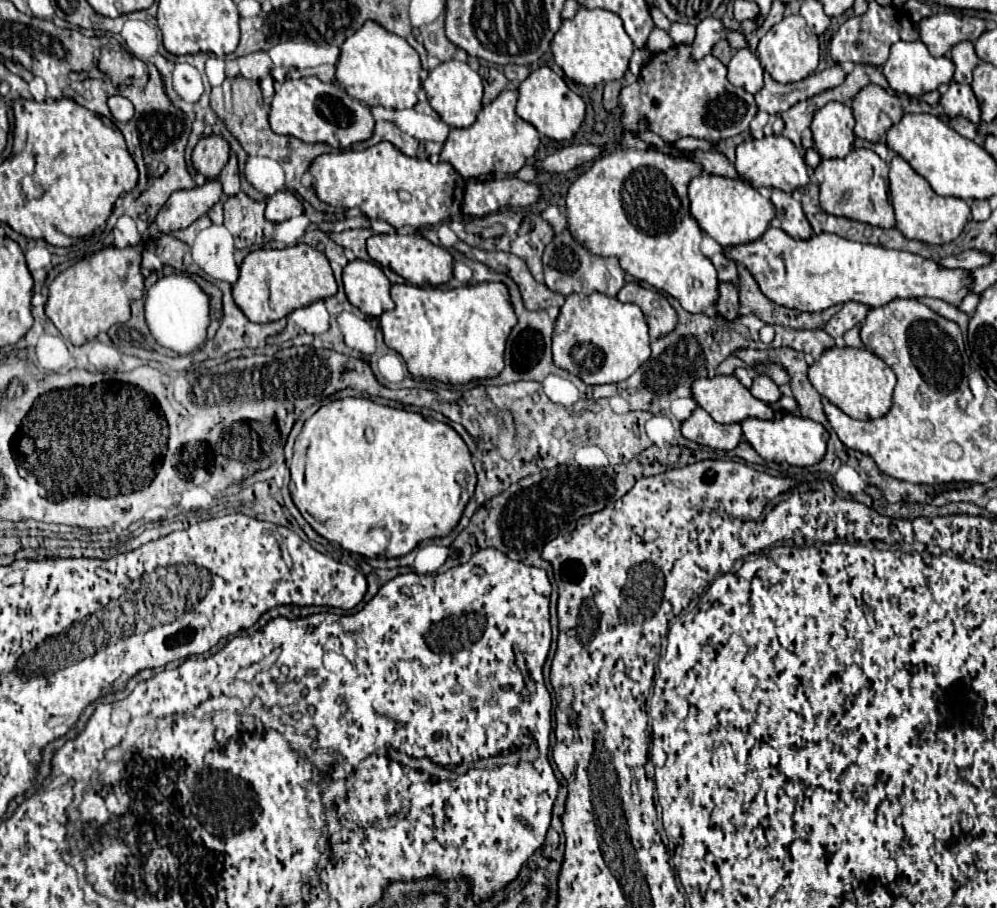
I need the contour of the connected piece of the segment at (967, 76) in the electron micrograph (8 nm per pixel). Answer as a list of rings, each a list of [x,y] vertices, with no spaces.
[[[968,40],[956,44],[950,52],[950,60],[956,66],[952,80],[958,82],[958,84],[970,84],[972,82],[972,70],[980,62],[980,58],[974,52],[974,44],[968,42]]]

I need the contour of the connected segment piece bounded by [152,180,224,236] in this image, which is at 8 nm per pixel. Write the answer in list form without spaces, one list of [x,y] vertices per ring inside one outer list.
[[[218,180],[206,182],[204,186],[196,186],[190,190],[174,192],[160,210],[160,214],[156,216],[156,228],[152,228],[152,234],[158,236],[168,234],[172,230],[188,228],[216,202],[220,202],[222,194],[224,194],[222,184]]]

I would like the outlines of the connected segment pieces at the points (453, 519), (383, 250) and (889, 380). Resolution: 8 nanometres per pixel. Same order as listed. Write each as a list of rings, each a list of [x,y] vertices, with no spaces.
[[[344,398],[344,400],[334,400],[324,404],[310,420],[304,422],[302,432],[298,434],[293,448],[293,457],[289,465],[291,481],[289,490],[291,497],[306,518],[306,522],[326,540],[340,544],[344,550],[352,554],[360,554],[366,558],[400,558],[410,554],[422,540],[432,540],[432,538],[444,538],[452,532],[452,528],[458,524],[462,518],[462,512],[474,494],[476,486],[476,472],[472,466],[472,456],[466,446],[466,442],[456,434],[454,428],[450,428],[444,422],[438,420],[426,420],[422,414],[416,412],[406,412],[400,408],[390,408],[376,404],[368,398]]]
[[[374,234],[368,238],[368,254],[380,264],[392,268],[406,282],[416,286],[438,286],[446,284],[452,278],[452,256],[446,248],[432,244],[420,234]]]
[[[828,348],[808,368],[808,378],[820,396],[828,398],[834,406],[852,418],[868,420],[884,416],[892,406],[892,390],[896,376],[876,354],[864,348]]]

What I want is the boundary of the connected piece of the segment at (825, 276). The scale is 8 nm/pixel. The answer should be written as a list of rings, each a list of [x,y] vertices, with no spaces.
[[[770,226],[758,240],[726,248],[724,254],[728,260],[746,266],[772,302],[802,312],[822,312],[850,300],[878,308],[896,298],[924,296],[958,306],[968,294],[968,272],[952,272],[938,268],[934,260],[910,252],[852,242],[826,232],[814,234],[808,240],[796,240],[782,228]]]

